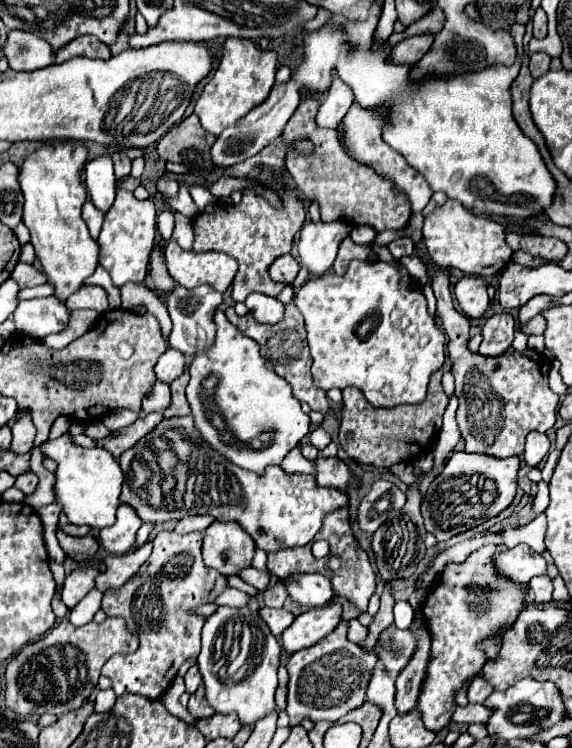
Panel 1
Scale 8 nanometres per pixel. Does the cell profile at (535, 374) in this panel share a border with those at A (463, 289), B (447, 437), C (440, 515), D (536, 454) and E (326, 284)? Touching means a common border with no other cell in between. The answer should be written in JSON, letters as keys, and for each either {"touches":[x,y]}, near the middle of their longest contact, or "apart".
{"A":{"touches":[459,307]},"B":{"touches":[455,417]},"C":{"touches":[491,454]},"D":{"touches":[527,435]},"E":{"touches":[443,332]}}

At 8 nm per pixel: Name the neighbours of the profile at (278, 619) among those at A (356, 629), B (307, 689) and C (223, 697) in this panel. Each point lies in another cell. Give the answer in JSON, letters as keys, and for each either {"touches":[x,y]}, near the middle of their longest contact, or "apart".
{"A":"apart","B":"apart","C":{"touches":[267,626]}}

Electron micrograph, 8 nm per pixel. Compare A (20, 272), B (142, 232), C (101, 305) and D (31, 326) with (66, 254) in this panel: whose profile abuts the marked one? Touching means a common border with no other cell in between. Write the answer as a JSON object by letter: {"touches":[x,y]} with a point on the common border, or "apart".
{"A":{"touches":[44,276]},"B":{"touches":[100,250]},"C":{"touches":[74,293]},"D":{"touches":[58,298]}}

